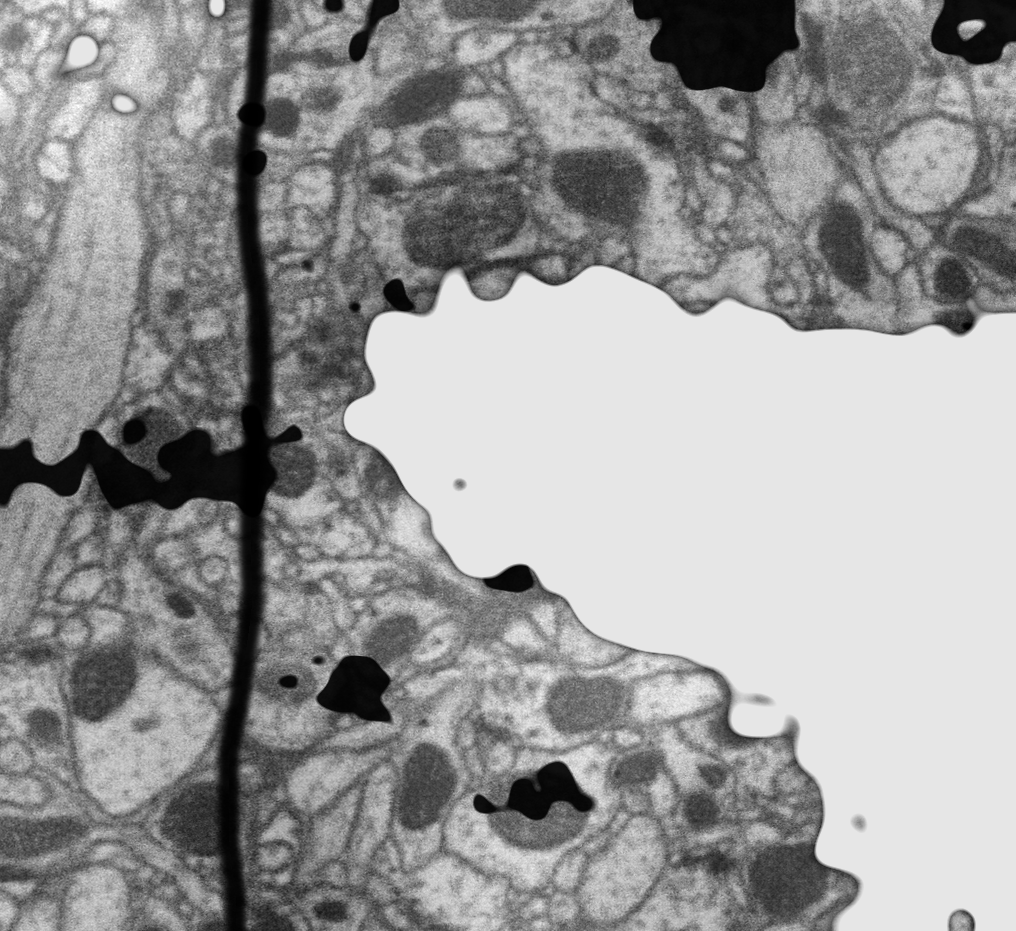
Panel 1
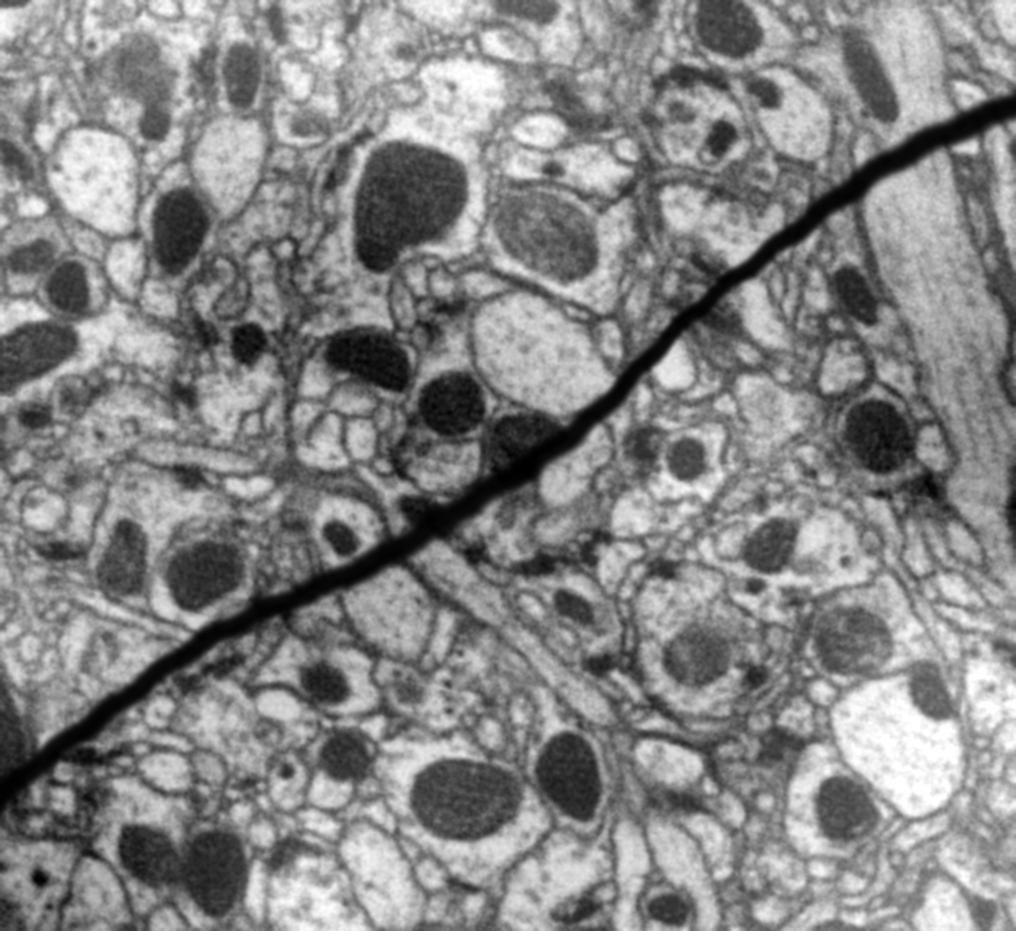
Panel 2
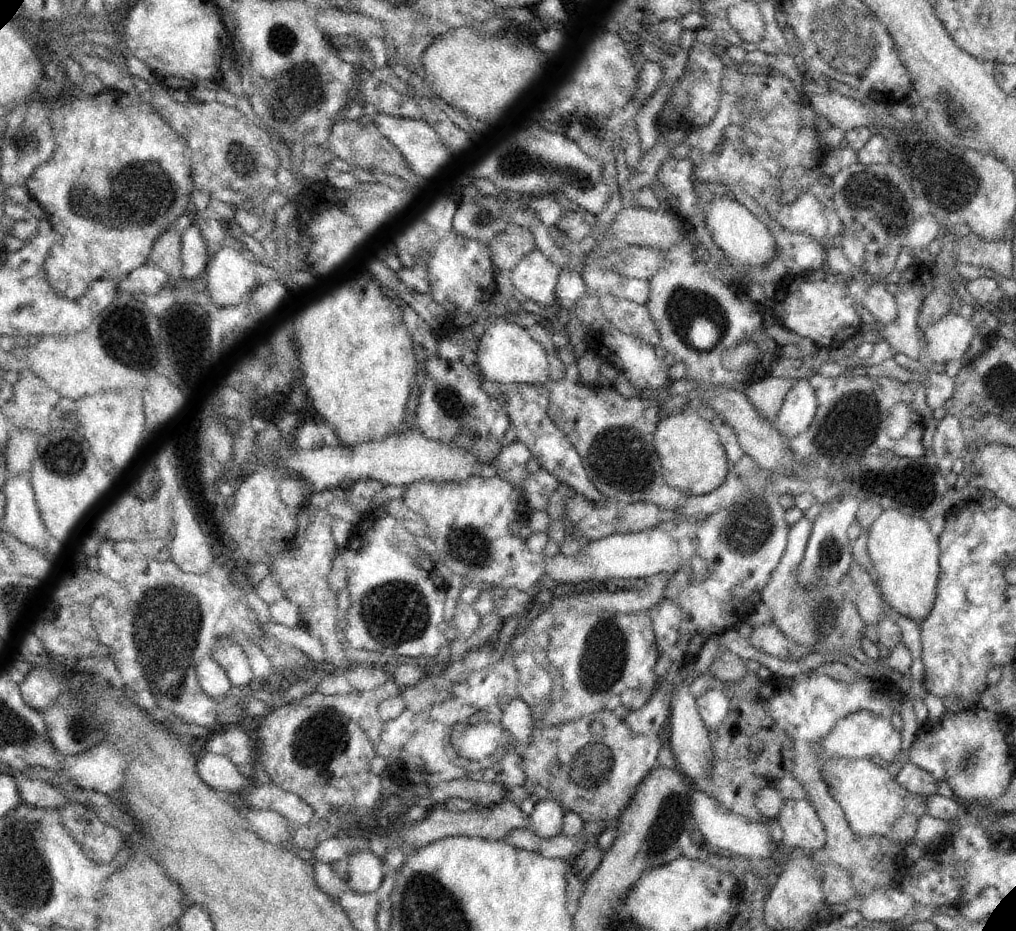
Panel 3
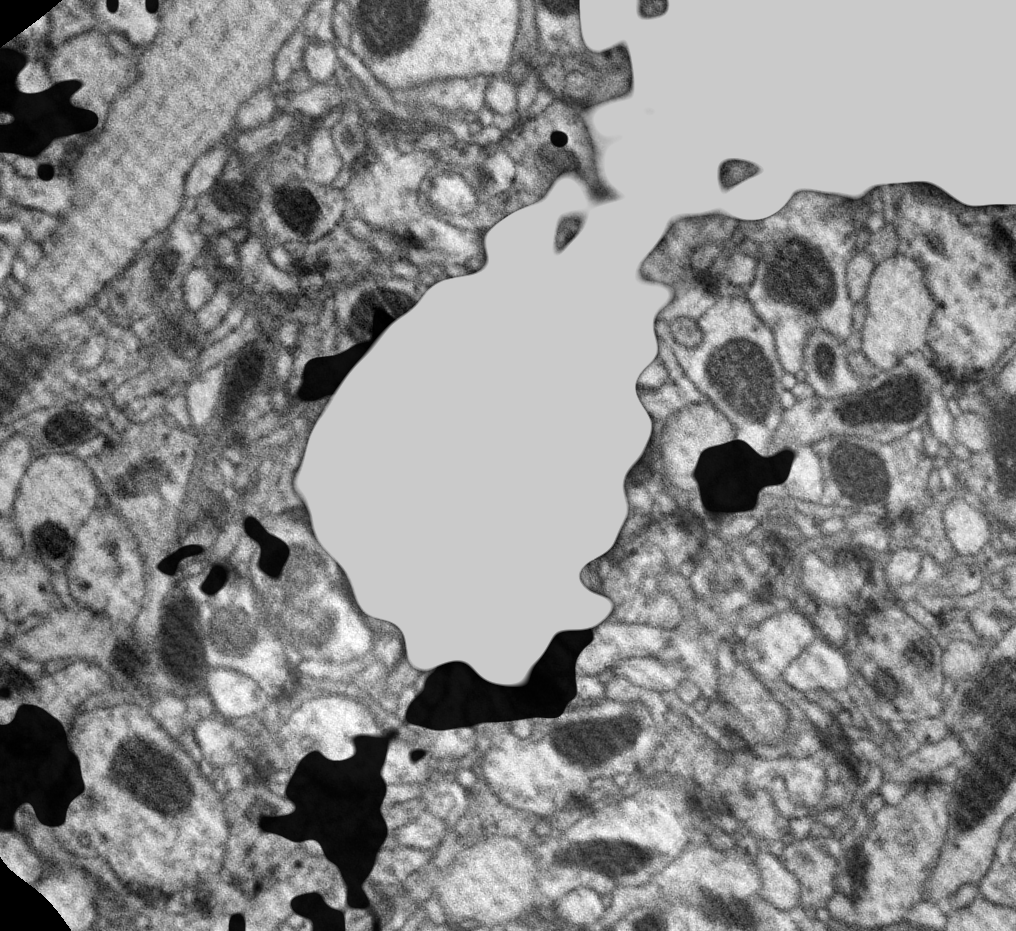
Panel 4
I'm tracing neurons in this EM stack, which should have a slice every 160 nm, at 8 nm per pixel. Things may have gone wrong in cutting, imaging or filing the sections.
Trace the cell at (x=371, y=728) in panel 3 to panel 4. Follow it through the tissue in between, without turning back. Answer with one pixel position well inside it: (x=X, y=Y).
(x=340, y=246)

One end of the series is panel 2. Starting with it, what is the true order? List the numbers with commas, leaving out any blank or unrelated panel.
2, 1, 4, 3

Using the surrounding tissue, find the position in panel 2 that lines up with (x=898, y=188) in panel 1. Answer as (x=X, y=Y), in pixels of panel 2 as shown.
(x=118, y=193)

